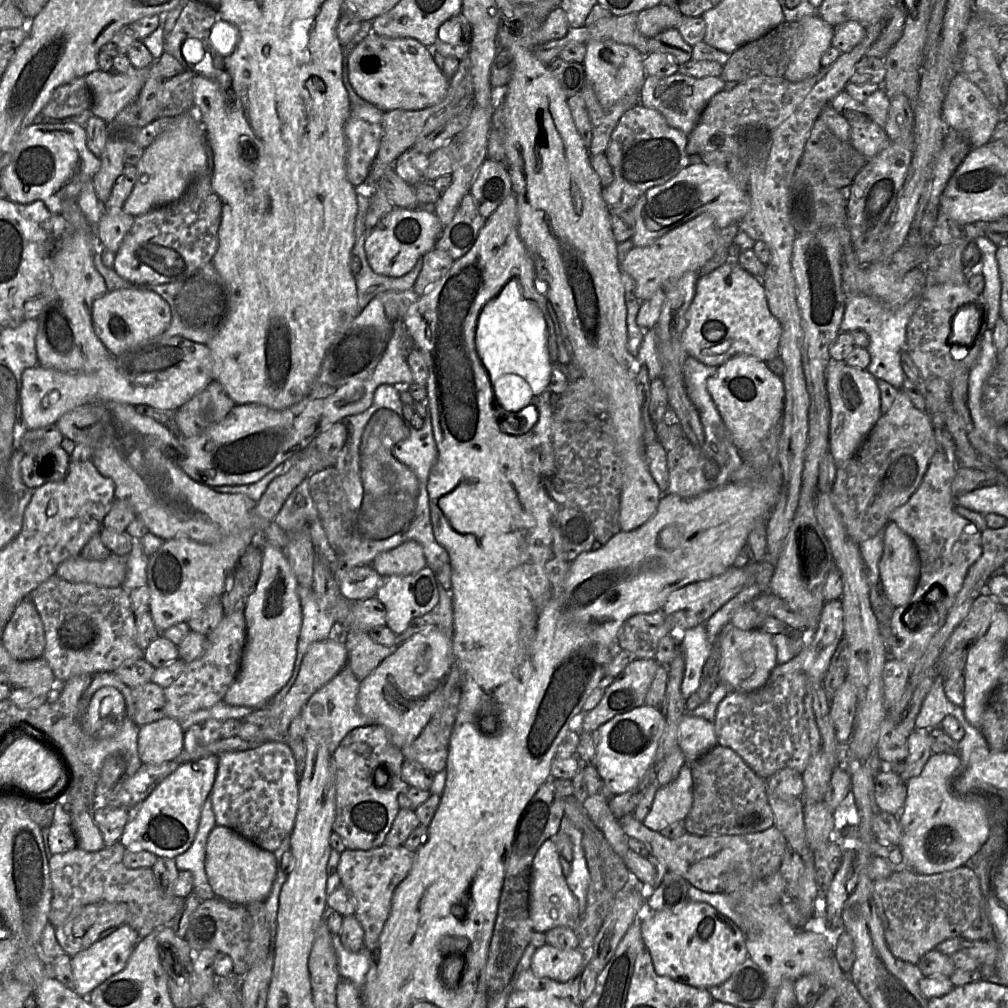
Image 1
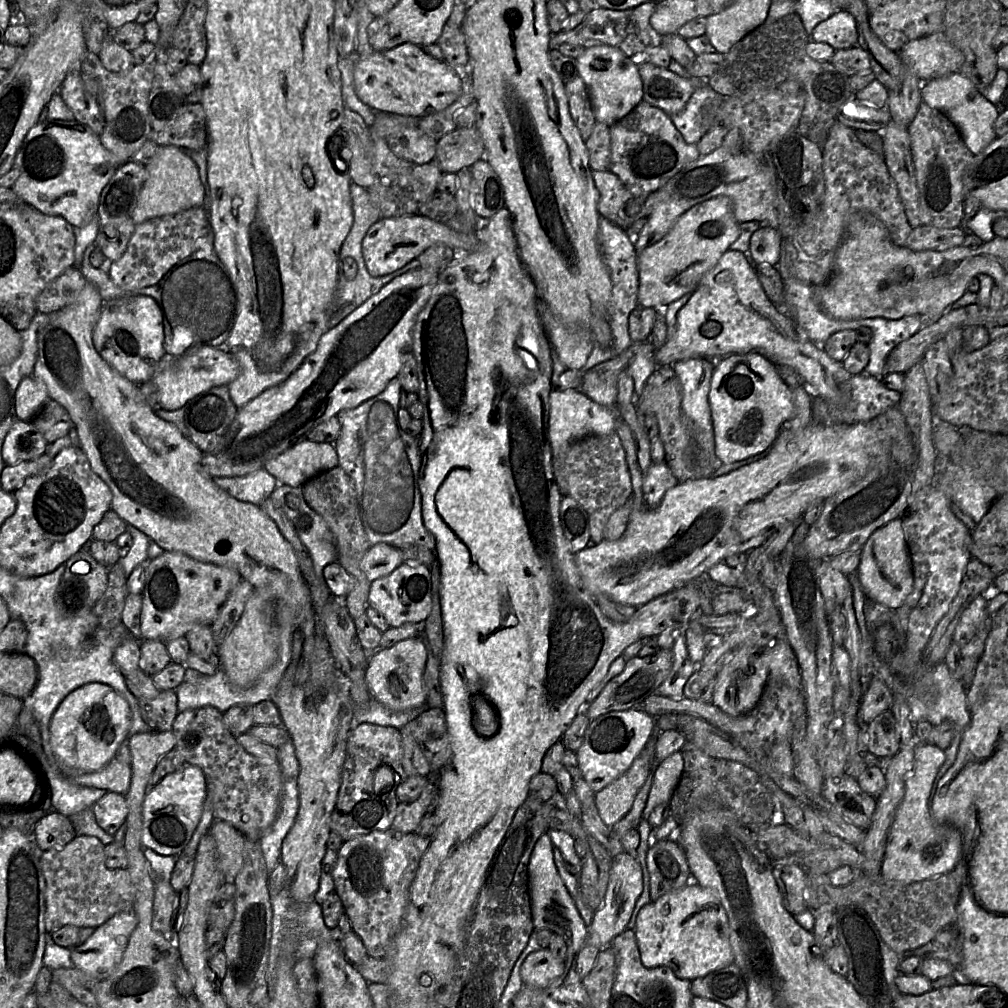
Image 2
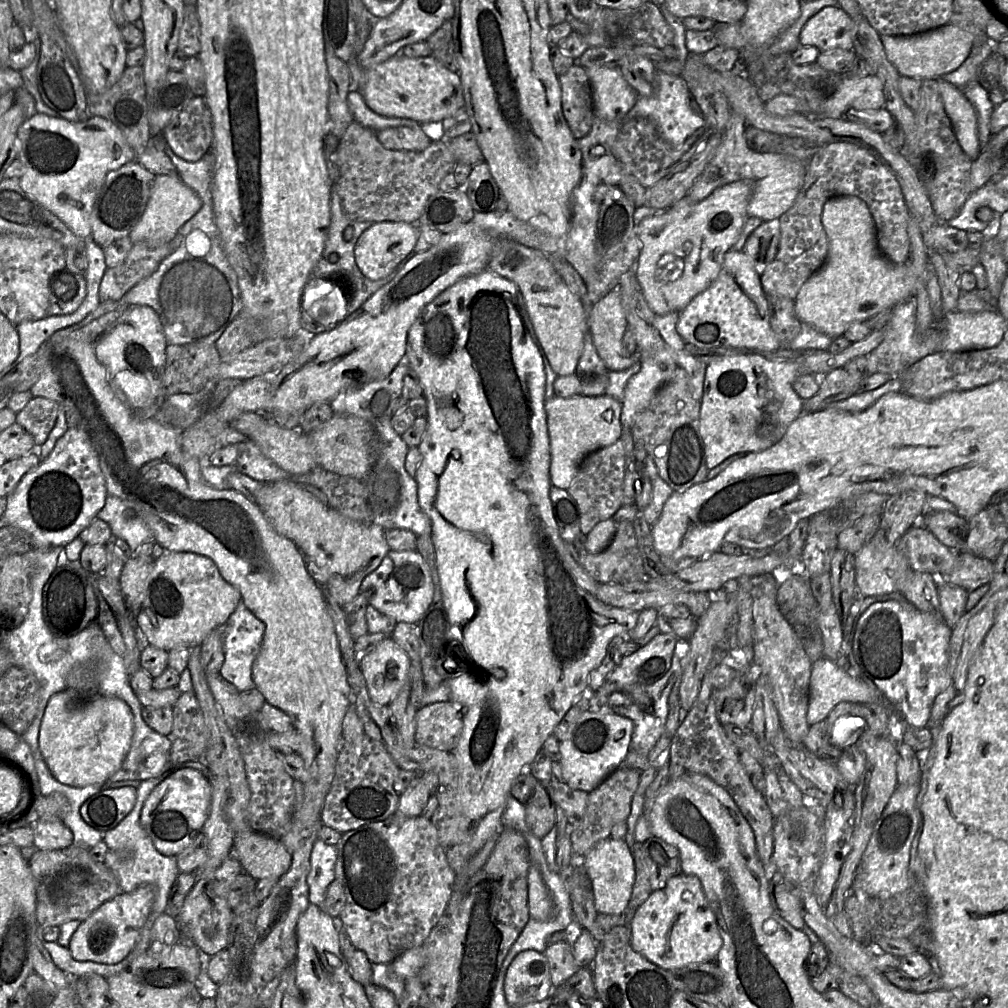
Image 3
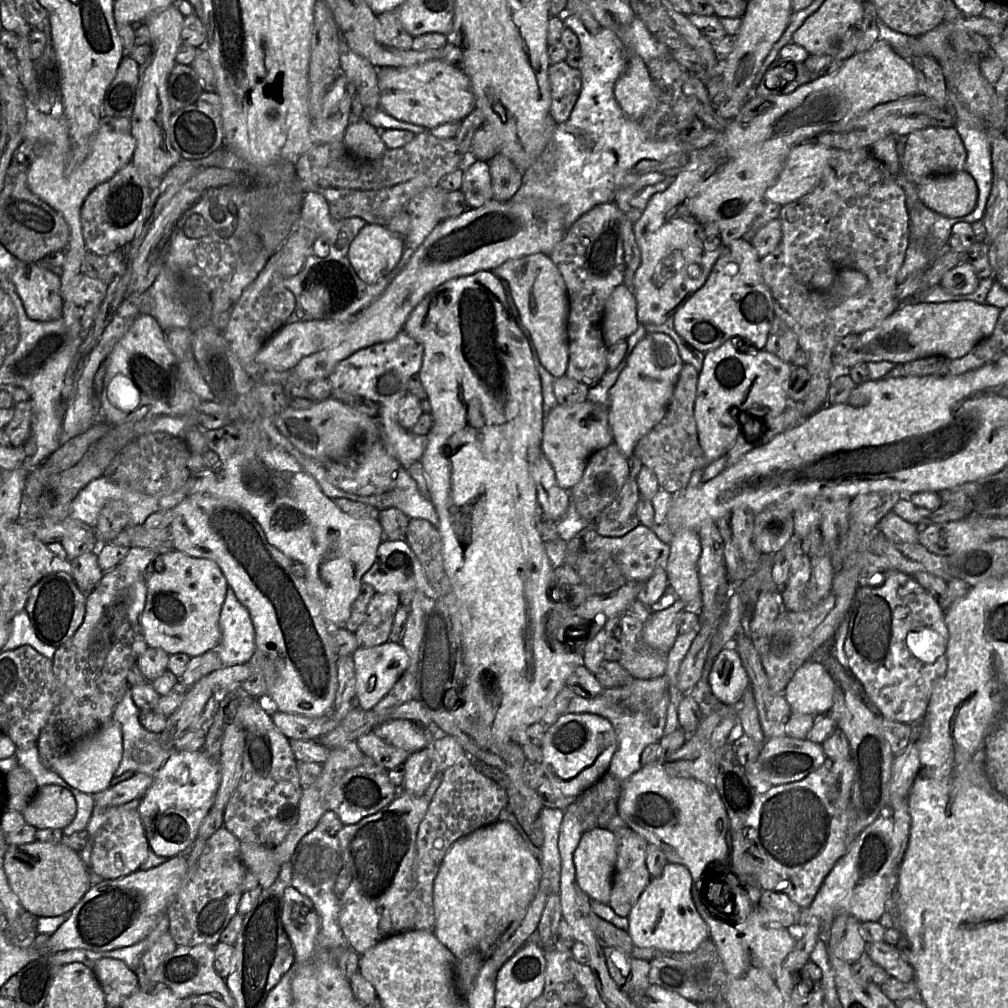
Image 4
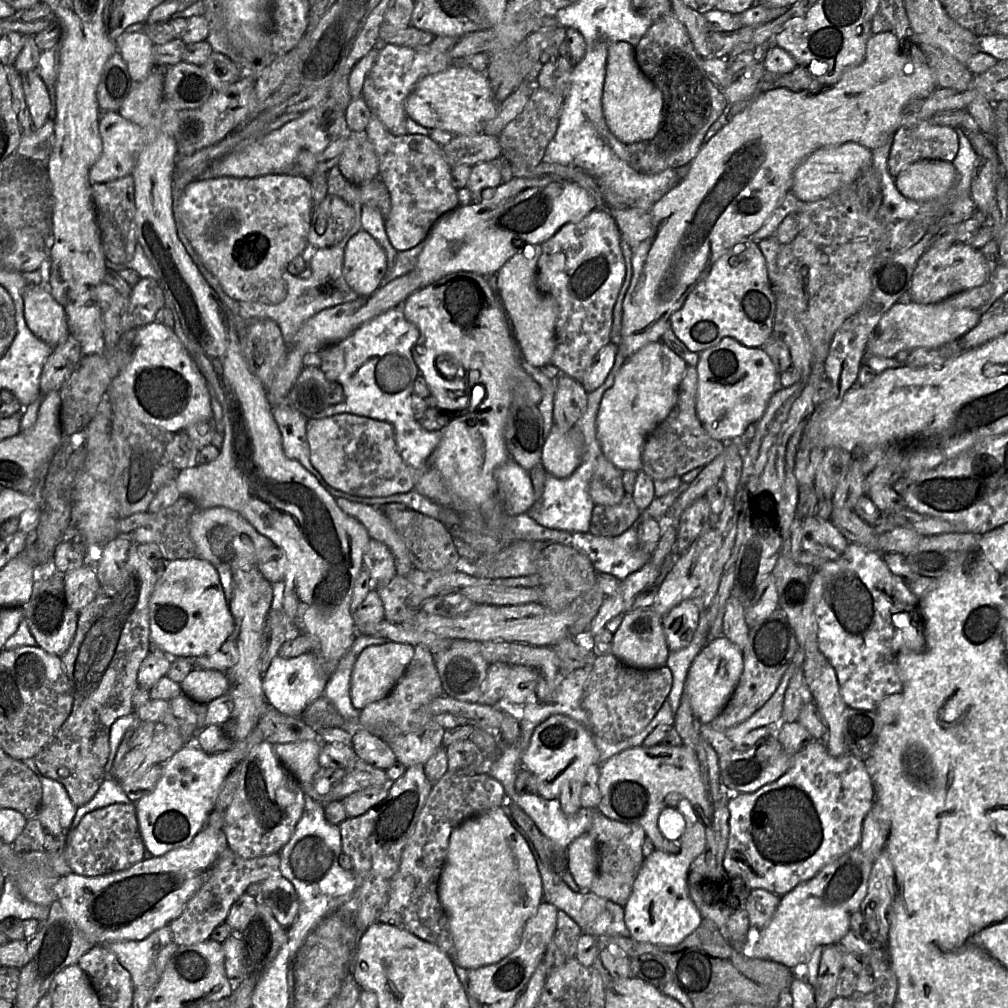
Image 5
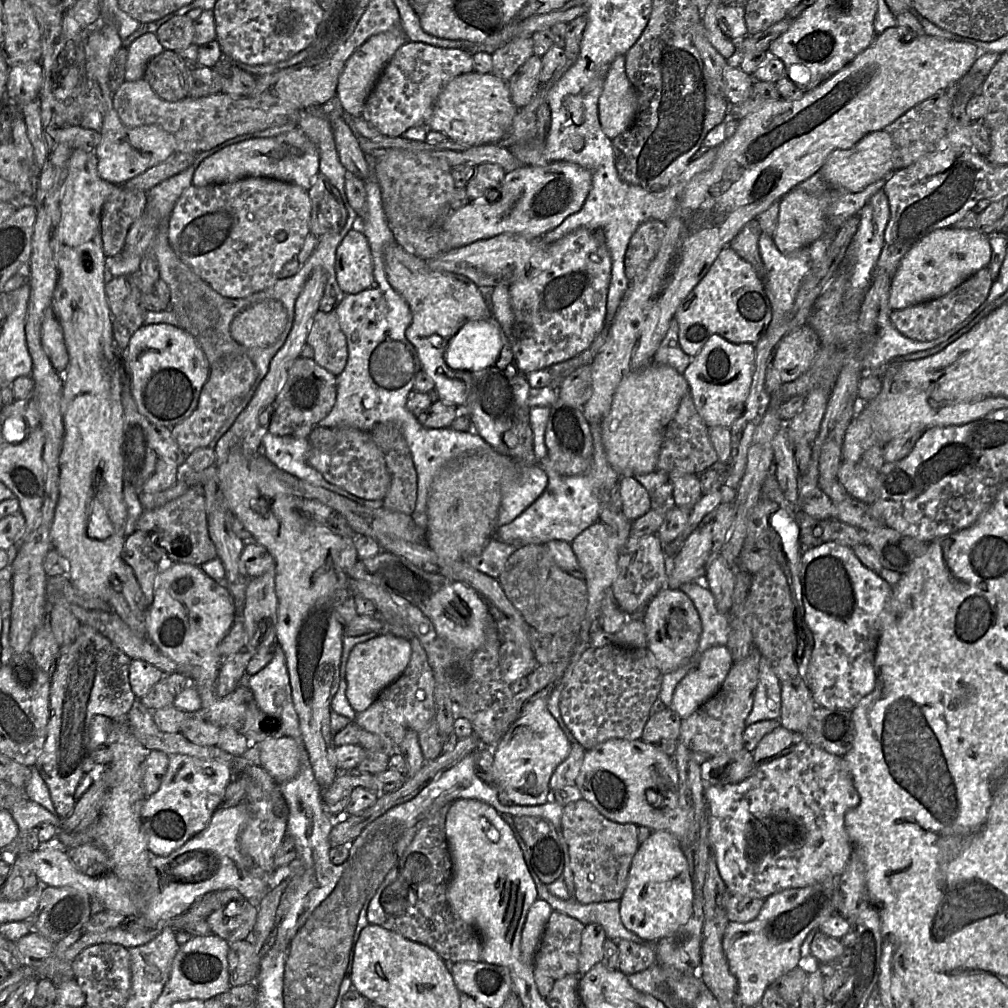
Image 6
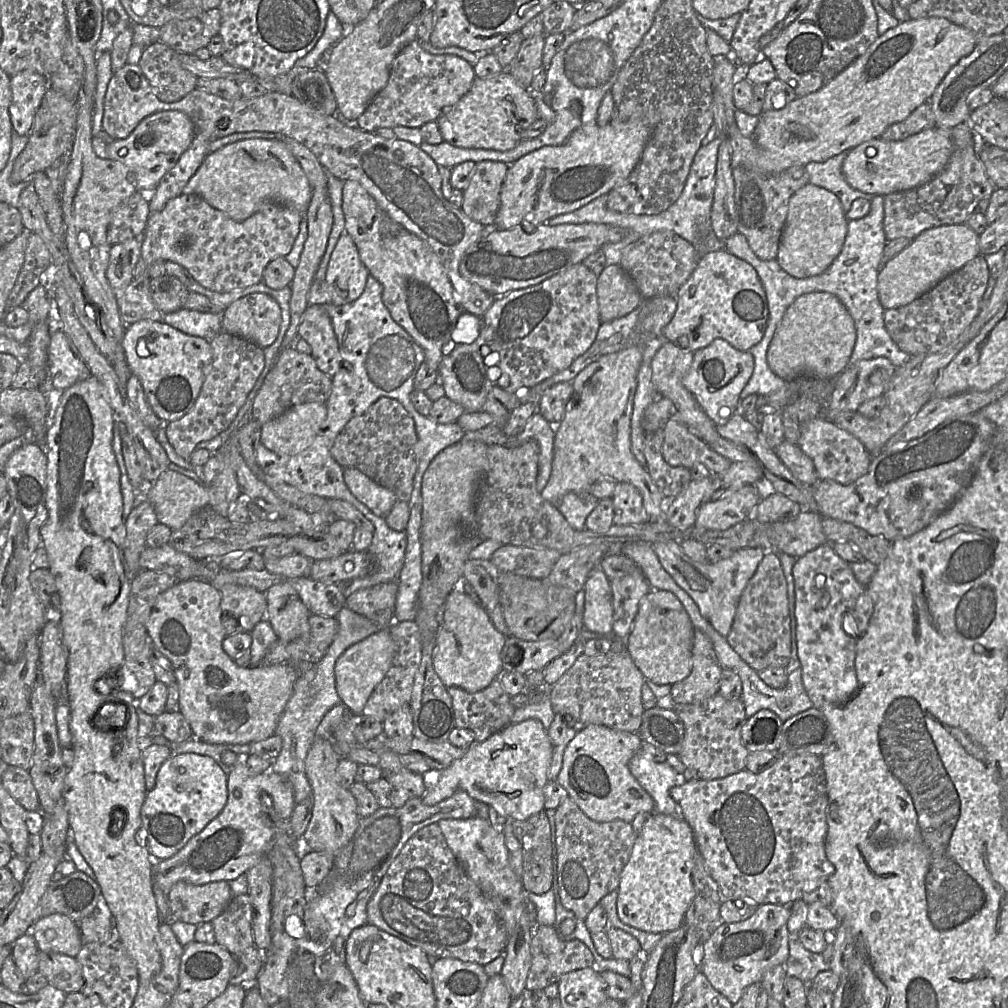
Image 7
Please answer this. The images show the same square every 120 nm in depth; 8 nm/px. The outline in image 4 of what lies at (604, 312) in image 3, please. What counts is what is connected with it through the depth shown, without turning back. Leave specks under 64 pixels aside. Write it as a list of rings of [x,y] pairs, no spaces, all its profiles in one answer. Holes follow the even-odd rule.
[[[624,284],[617,286],[604,308],[602,335],[607,347],[625,340],[640,328],[635,296]]]

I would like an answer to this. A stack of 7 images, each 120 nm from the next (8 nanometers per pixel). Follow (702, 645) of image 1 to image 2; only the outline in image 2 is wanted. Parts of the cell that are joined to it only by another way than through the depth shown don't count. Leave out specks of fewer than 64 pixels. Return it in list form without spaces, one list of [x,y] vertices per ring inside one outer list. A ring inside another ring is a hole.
[[[686,631],[676,635],[673,652],[673,663],[665,679],[659,684],[656,694],[672,700],[684,697],[684,686],[691,675],[701,668],[701,662],[694,662],[689,657],[686,646]]]

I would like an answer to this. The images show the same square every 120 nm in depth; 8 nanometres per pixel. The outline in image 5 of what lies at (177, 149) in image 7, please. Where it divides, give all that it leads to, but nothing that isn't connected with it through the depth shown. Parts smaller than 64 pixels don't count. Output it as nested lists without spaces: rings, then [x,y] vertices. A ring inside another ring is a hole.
[[[104,112],[99,121],[102,152],[89,171],[89,181],[93,185],[110,182],[126,175],[132,175],[136,159],[145,145],[143,129],[120,115],[119,112]]]

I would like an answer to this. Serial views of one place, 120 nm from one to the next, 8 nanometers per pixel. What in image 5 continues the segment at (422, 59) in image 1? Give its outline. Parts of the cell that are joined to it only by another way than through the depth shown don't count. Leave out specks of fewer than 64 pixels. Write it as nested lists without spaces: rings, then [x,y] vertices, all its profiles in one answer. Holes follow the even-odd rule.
[[[452,64],[442,72],[423,77],[408,96],[405,111],[408,118],[429,130],[441,129],[457,136],[482,133],[499,105],[486,73]]]

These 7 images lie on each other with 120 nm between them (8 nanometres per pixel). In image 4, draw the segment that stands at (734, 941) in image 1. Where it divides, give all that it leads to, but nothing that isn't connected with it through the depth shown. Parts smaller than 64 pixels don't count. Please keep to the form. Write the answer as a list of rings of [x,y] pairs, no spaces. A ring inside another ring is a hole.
[[[668,862],[661,875],[651,879],[627,917],[628,933],[637,947],[691,952],[710,938],[708,926],[693,901],[691,888],[691,873],[679,863]]]

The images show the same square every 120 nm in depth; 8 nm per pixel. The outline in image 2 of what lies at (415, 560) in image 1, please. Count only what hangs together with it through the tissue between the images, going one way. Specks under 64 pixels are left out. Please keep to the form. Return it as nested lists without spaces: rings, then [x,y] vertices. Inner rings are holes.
[[[377,543],[367,550],[360,566],[368,580],[373,581],[389,575],[404,561],[401,549],[387,543]]]

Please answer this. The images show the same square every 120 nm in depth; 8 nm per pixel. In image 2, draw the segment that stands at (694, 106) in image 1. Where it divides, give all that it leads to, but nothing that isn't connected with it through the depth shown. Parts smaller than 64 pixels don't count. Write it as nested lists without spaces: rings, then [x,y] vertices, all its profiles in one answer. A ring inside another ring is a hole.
[[[645,59],[637,61],[643,82],[643,101],[667,115],[680,113],[704,78],[683,77],[669,69],[657,67]]]

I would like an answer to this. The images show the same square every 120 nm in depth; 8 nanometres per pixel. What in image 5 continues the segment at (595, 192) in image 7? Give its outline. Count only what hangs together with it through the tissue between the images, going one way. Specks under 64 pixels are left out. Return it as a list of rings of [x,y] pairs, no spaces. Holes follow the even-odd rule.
[[[514,177],[513,179],[502,182],[496,187],[494,196],[489,200],[483,200],[478,203],[471,203],[468,206],[458,206],[454,210],[442,216],[431,229],[428,237],[425,239],[424,247],[418,257],[414,270],[421,278],[421,287],[428,286],[444,276],[455,272],[473,272],[485,277],[495,274],[507,261],[514,255],[523,251],[528,245],[541,245],[549,240],[556,232],[568,223],[578,222],[585,217],[590,211],[596,208],[596,201],[592,198],[589,192],[582,186],[569,181],[562,181],[557,177]]]

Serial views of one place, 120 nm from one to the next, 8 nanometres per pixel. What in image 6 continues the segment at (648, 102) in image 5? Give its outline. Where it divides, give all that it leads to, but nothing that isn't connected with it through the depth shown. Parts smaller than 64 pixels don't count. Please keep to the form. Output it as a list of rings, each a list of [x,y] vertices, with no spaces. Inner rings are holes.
[[[625,55],[614,59],[599,98],[599,121],[611,140],[632,125],[638,112],[637,93],[627,77],[625,62]]]

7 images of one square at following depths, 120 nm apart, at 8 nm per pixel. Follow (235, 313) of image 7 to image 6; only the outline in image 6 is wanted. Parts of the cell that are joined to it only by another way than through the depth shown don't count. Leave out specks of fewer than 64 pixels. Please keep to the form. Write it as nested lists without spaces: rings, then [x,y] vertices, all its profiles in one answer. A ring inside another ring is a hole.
[[[265,299],[237,314],[230,324],[231,337],[242,347],[267,347],[284,331],[287,312],[275,299]]]

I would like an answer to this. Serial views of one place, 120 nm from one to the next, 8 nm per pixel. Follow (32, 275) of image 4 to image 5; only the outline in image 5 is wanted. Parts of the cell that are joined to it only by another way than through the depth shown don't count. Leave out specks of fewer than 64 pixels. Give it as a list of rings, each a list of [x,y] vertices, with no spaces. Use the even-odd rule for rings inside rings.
[[[44,283],[29,284],[24,295],[24,317],[29,329],[52,348],[69,335],[64,308]]]

